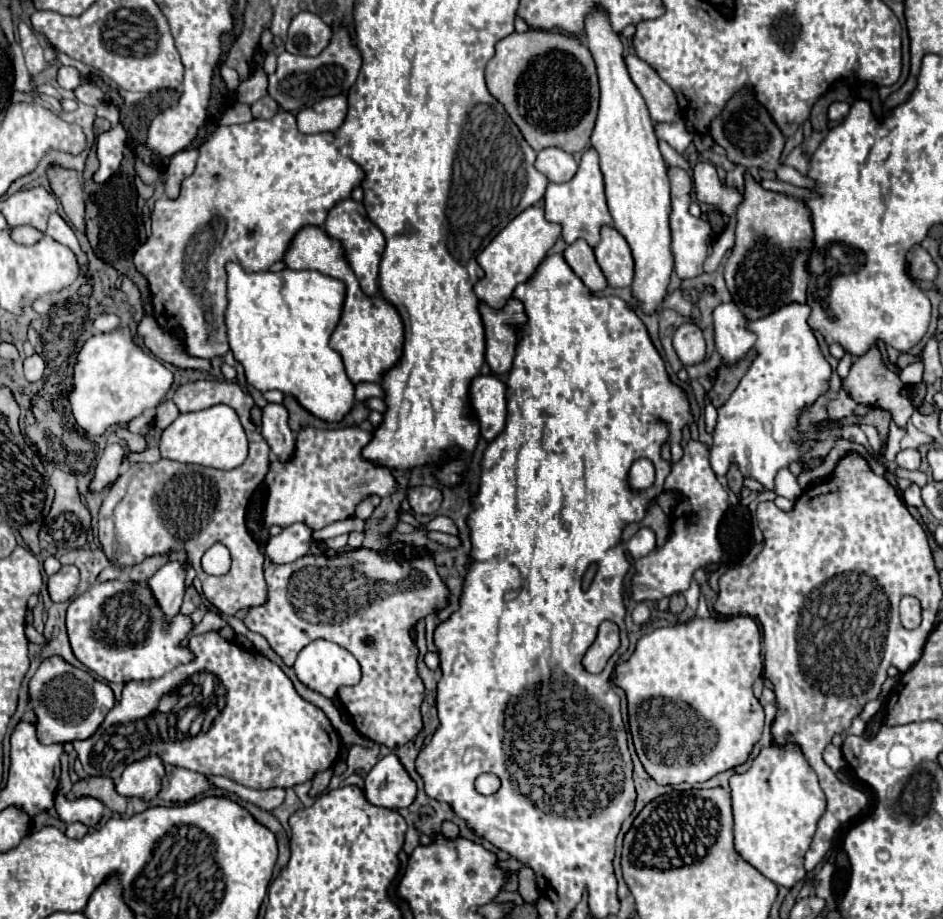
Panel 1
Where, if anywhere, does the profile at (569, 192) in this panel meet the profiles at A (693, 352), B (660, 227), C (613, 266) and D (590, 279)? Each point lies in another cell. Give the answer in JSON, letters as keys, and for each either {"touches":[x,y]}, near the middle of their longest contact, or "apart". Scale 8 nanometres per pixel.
{"A":"apart","B":{"touches":[603,184]},"C":{"touches":[599,233]},"D":{"touches":[584,240]}}

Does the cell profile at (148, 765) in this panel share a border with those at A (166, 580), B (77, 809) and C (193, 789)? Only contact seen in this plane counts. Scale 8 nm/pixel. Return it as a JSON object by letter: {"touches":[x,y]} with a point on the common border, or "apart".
{"A":"apart","B":"apart","C":{"touches":[161,783]}}

